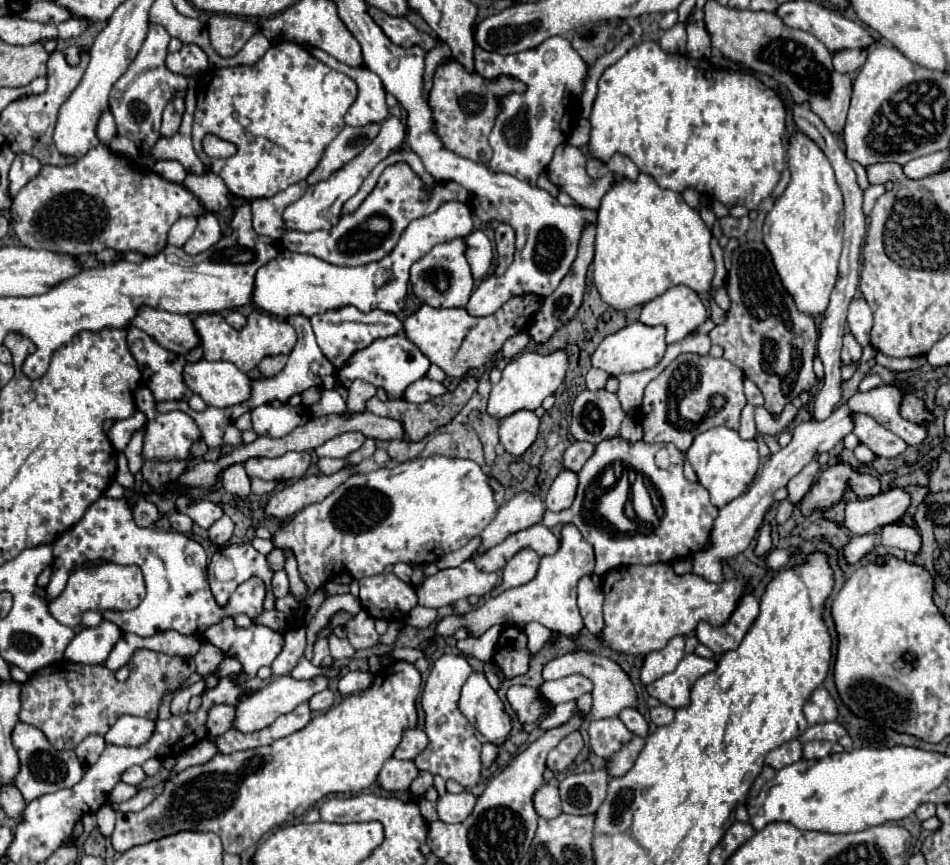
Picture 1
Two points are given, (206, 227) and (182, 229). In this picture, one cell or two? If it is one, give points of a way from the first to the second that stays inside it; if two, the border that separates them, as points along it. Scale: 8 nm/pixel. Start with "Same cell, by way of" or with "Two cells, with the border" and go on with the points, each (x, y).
Two cells, with the border (182, 248), (189, 241), (189, 238), (193, 236), (195, 228), (197, 227), (198, 219)

